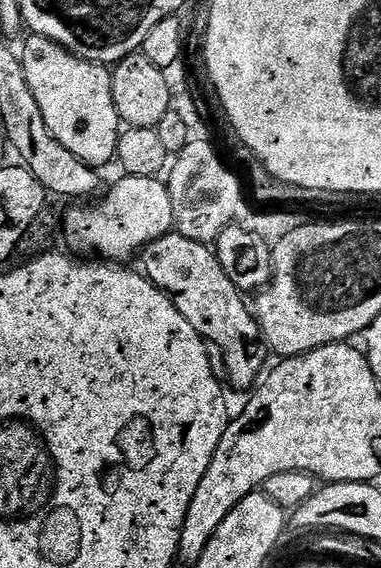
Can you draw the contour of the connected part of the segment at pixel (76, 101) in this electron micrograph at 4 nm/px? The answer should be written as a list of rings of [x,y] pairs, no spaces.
[[[29,36],[22,49],[26,82],[42,109],[46,127],[58,143],[91,167],[101,167],[116,157],[122,122],[114,107],[112,74],[103,65],[75,57],[58,43]]]

